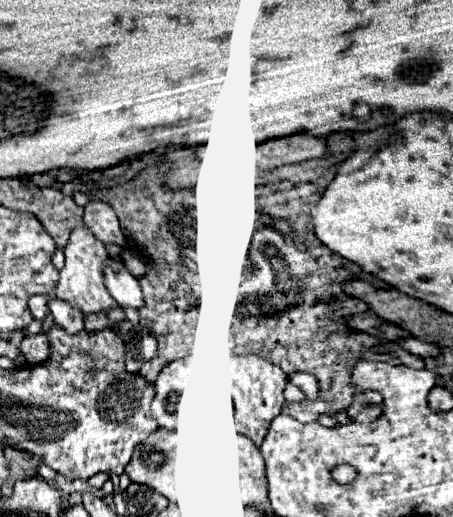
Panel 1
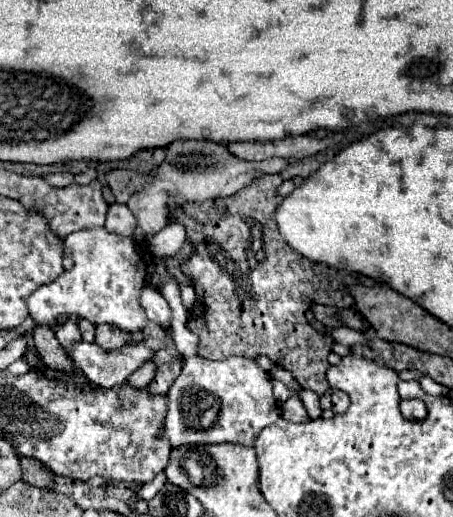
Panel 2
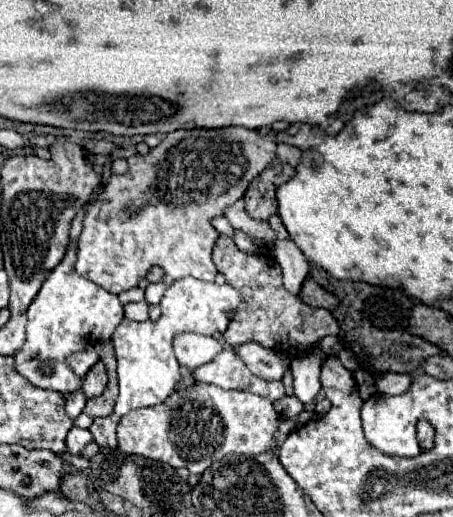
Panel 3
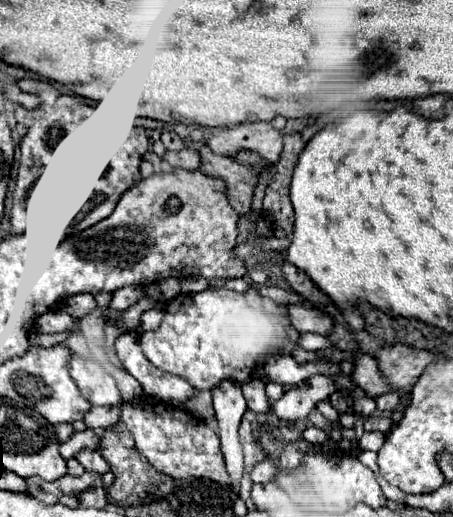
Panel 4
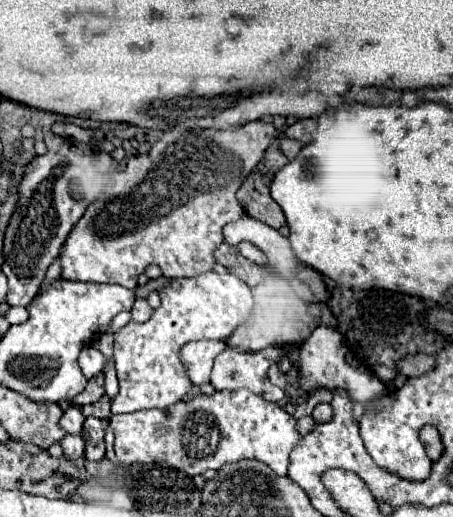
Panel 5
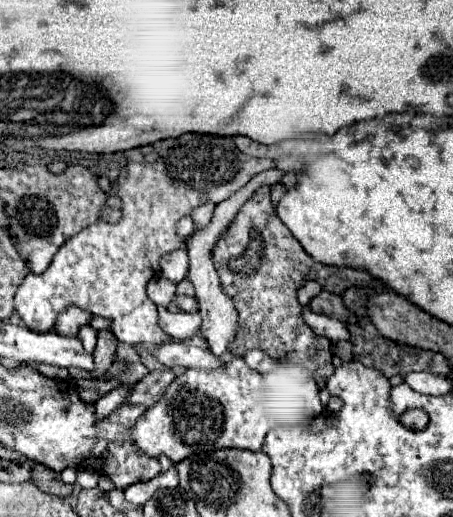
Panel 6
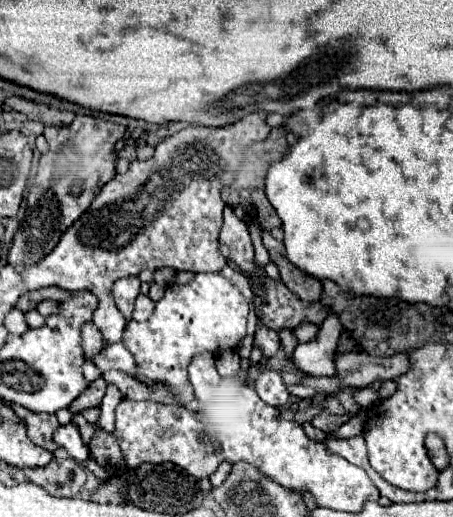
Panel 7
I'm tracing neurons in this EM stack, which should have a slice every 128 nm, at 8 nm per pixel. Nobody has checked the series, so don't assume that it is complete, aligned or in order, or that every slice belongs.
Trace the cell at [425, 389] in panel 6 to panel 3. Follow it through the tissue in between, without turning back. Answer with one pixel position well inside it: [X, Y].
[390, 384]

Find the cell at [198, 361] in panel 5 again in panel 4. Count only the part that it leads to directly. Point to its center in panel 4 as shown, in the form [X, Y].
[228, 399]

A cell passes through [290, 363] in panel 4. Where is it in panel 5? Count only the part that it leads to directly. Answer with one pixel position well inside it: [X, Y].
[322, 362]

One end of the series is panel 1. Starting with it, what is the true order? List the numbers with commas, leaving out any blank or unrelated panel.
1, 2, 6, 3, 5, 7, 4

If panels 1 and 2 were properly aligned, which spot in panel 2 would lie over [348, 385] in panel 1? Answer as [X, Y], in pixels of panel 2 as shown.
[324, 384]

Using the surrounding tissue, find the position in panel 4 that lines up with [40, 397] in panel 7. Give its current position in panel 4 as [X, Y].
[53, 404]

